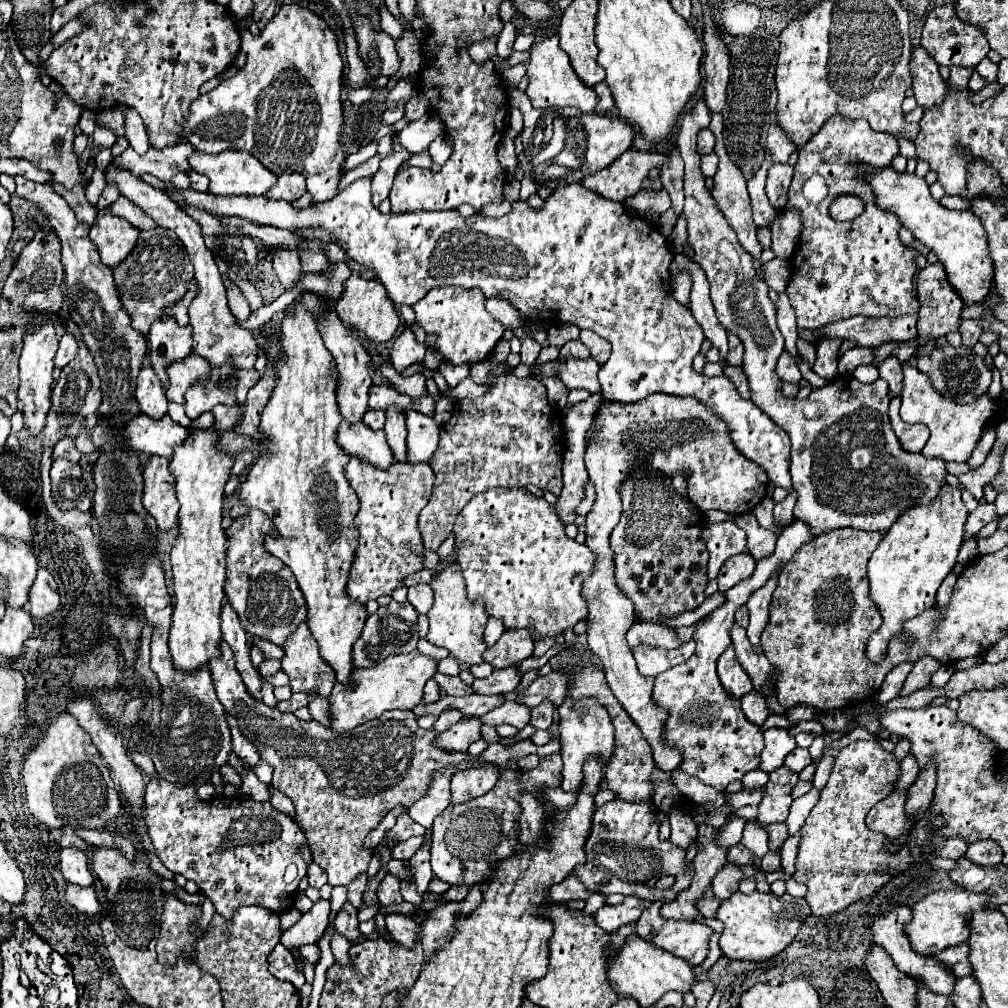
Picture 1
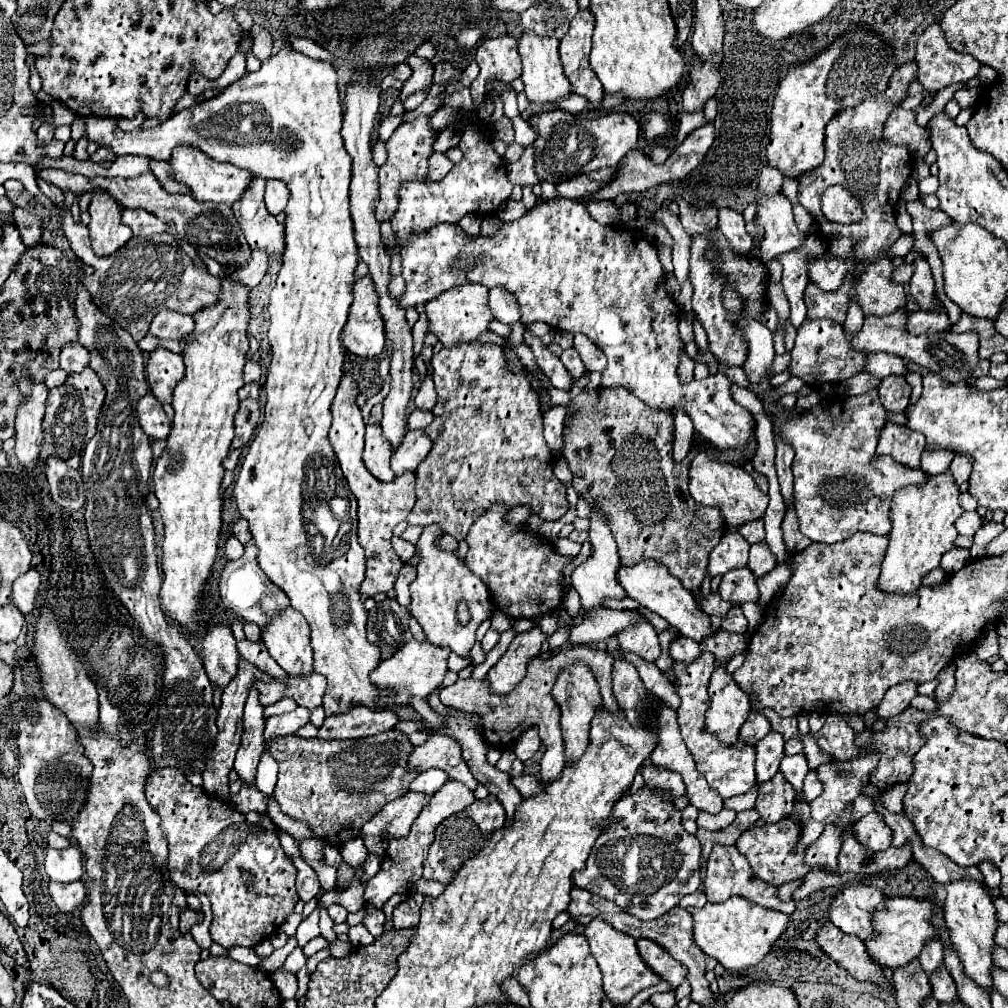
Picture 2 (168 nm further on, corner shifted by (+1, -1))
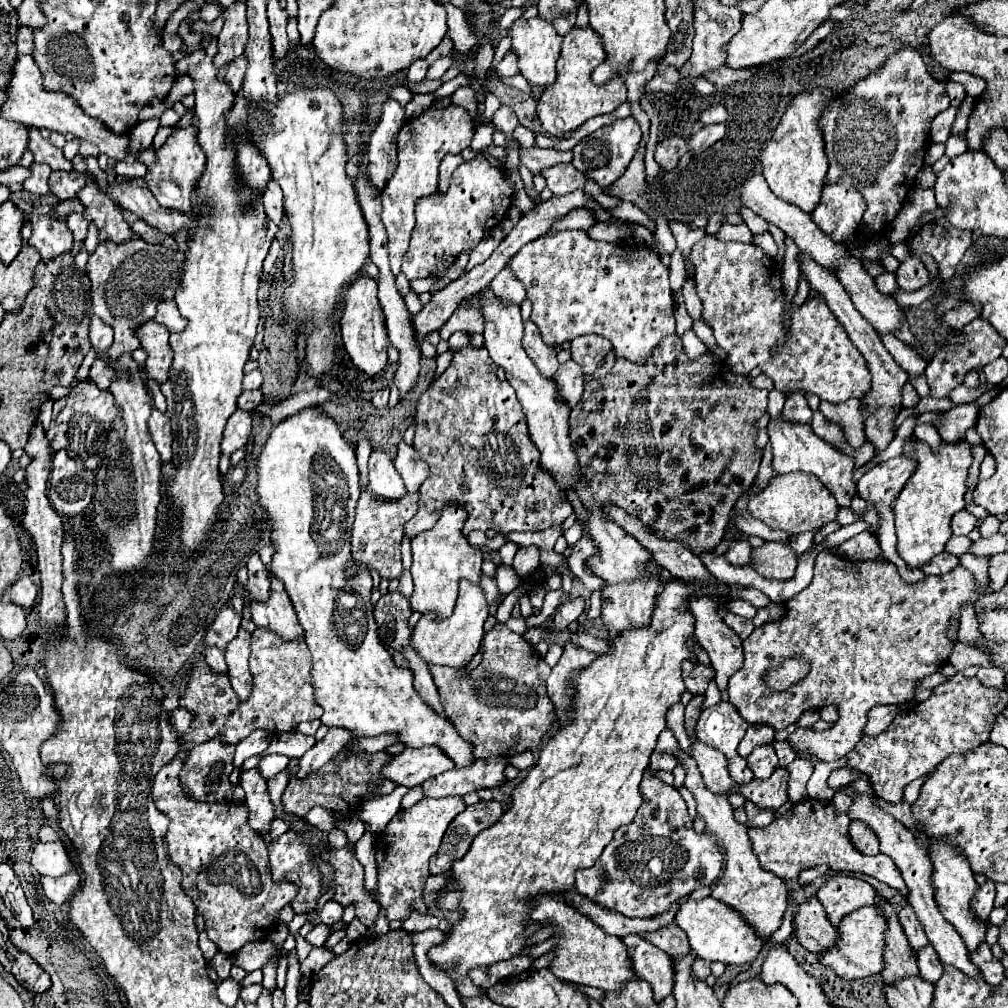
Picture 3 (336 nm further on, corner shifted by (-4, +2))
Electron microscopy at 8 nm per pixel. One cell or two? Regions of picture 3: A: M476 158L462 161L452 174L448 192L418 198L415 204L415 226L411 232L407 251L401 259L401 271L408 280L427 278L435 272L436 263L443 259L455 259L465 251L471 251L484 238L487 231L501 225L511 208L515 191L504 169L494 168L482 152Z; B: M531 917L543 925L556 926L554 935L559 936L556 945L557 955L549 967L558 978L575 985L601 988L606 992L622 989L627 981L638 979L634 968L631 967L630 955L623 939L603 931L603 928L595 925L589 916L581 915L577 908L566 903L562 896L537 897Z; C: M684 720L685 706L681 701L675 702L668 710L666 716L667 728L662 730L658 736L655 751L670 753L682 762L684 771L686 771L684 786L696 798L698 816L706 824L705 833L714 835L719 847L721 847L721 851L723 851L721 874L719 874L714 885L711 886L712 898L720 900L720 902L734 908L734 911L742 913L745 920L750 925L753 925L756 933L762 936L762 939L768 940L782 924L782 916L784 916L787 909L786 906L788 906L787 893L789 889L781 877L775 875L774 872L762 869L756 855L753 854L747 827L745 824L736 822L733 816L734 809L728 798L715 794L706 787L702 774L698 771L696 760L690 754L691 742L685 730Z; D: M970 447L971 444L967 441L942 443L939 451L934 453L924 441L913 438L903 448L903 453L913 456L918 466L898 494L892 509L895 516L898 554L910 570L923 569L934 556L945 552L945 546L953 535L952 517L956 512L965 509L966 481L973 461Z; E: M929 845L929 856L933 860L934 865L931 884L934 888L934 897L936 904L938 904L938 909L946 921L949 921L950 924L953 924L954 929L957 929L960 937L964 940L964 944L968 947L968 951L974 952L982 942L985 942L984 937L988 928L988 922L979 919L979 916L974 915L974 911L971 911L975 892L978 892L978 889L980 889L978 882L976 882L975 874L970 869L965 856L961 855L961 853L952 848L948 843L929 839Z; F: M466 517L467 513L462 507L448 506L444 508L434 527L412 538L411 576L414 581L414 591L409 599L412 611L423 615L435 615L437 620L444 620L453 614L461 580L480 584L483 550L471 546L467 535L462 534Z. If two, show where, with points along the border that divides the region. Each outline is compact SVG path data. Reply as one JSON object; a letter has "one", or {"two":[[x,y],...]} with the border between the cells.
{"A":"one","B":"one","C":{"two":[[667,727],[676,736],[678,744],[689,754]]},"D":"one","E":"one","F":"one"}

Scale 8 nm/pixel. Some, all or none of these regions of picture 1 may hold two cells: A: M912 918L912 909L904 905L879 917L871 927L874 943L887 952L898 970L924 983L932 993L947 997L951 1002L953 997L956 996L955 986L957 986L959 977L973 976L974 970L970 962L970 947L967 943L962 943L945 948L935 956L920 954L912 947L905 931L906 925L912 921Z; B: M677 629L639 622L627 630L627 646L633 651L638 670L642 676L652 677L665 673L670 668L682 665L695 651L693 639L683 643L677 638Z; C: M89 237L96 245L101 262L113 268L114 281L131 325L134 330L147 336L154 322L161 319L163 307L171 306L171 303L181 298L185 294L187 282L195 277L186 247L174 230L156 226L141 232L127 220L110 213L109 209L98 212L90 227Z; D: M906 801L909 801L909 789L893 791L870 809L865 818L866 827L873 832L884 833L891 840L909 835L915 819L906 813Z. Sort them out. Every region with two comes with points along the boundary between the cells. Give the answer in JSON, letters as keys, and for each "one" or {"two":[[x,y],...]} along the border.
{"A":{"two":[[934,956],[947,962],[958,977]]},"B":{"two":[[683,643],[673,648],[638,645],[633,651]]},"C":{"two":[[140,231],[129,254],[119,265],[113,268]]},"D":"one"}

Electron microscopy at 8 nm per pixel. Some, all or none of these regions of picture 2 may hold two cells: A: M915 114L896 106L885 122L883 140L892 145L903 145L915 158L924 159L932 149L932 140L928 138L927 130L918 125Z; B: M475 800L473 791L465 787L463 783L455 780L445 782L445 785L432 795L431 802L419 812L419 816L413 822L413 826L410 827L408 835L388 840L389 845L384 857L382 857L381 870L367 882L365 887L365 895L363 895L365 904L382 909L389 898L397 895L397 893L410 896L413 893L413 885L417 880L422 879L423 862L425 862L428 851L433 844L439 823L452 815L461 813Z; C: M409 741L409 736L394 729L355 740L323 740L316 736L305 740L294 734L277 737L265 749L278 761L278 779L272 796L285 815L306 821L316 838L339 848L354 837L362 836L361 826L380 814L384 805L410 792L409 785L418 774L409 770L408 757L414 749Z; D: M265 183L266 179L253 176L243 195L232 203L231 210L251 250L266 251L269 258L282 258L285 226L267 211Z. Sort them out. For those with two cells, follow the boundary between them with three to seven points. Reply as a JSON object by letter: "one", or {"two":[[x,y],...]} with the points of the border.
{"A":"one","B":"one","C":"one","D":"one"}

